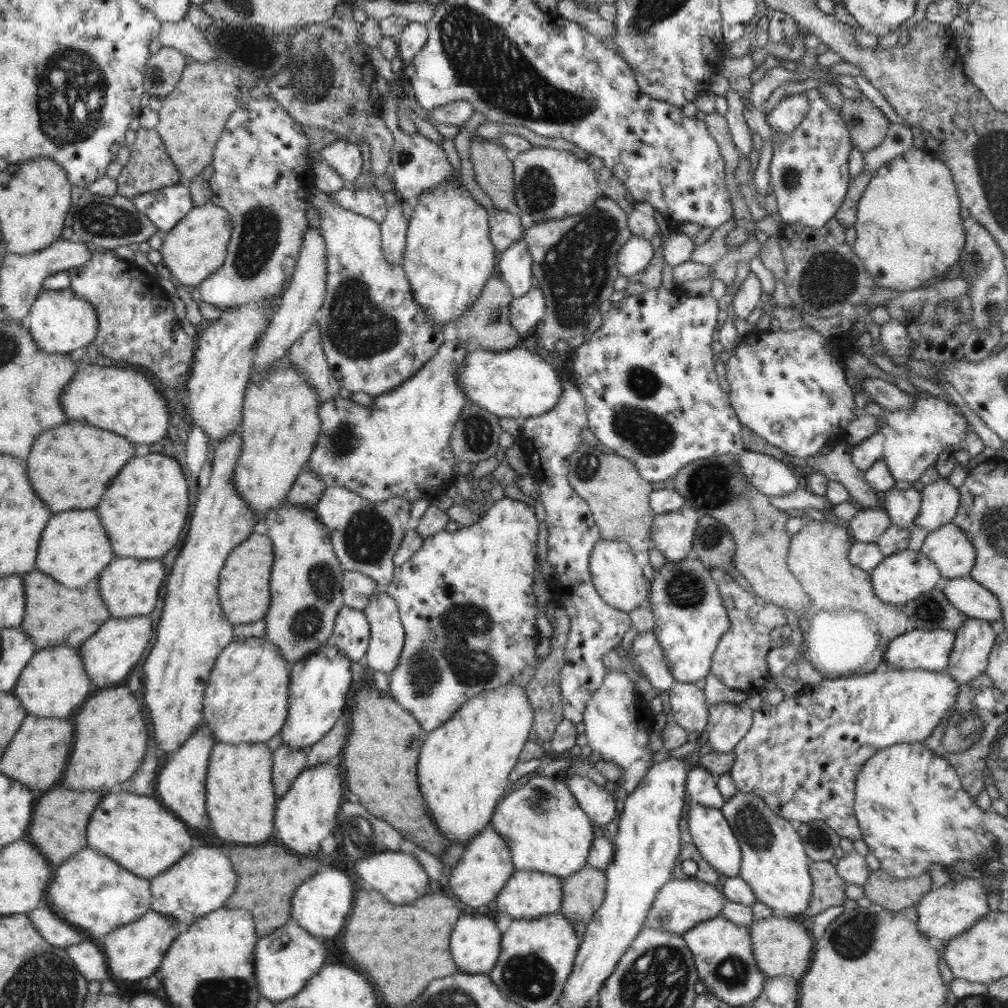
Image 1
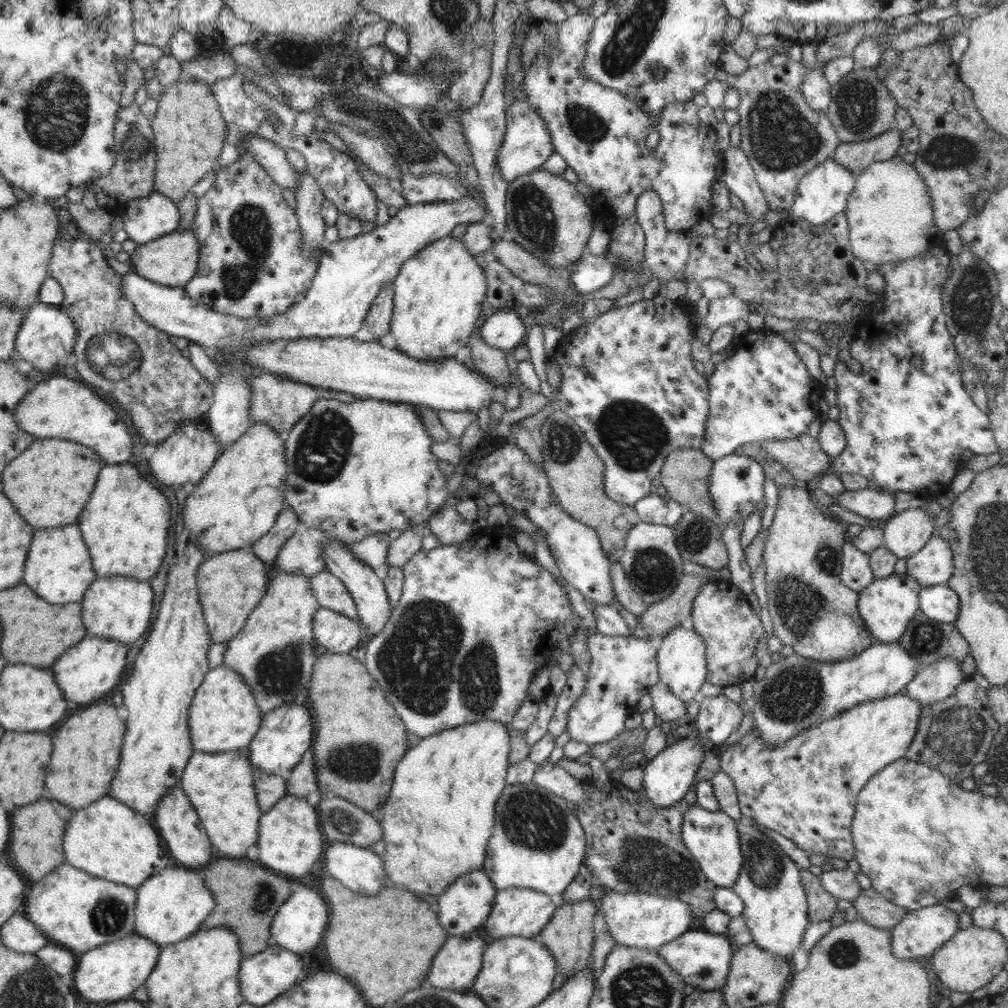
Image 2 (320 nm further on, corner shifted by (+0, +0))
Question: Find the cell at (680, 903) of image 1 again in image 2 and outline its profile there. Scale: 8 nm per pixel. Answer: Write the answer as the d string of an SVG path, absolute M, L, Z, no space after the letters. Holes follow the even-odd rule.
M607 890L600 906L601 920L617 944L630 948L657 950L663 944L677 939L699 921L691 915L688 905L674 897L664 897L648 892L619 893Z

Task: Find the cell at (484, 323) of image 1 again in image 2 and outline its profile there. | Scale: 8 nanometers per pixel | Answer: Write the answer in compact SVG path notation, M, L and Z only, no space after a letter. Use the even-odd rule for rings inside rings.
M478 329L470 337L468 347L471 350L474 366L479 370L496 388L505 388L510 382L511 370L506 362L506 351L490 346Z

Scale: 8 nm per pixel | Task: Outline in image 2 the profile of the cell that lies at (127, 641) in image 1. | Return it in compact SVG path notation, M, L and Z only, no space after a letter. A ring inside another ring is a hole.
M88 634L78 644L67 648L50 667L65 699L72 705L88 706L94 704L98 698L104 698L108 692L112 692L112 688L122 678L130 648L130 644Z

